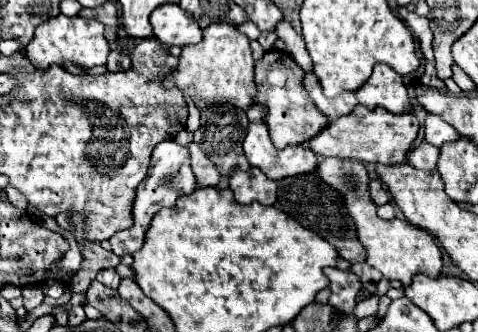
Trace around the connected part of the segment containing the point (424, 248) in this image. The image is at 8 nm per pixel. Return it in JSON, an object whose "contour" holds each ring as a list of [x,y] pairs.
{"contour":[[[328,157],[318,167],[318,173],[324,181],[328,181],[328,185],[332,185],[346,199],[348,211],[352,213],[352,219],[356,221],[356,227],[360,233],[360,243],[368,251],[366,263],[370,267],[378,269],[390,281],[400,281],[404,287],[412,281],[412,275],[416,275],[416,273],[422,273],[428,277],[440,275],[442,253],[440,253],[438,243],[434,241],[434,237],[428,231],[418,229],[418,227],[414,227],[406,221],[398,221],[398,219],[384,221],[376,215],[376,205],[372,203],[370,193],[368,193],[370,175],[368,175],[364,163],[352,161],[352,159]]]}

